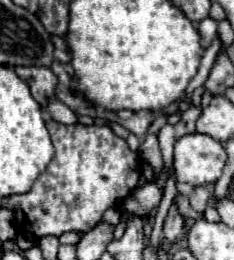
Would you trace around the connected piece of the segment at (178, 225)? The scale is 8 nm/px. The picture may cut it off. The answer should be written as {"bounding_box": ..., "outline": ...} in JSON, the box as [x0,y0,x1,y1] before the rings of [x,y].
{"bounding_box":[164,206,184,244],"outline":[[[172,206],[164,220],[164,238],[168,244],[174,244],[182,236],[184,236],[184,220],[182,220],[180,212],[176,210],[176,206]]]}

